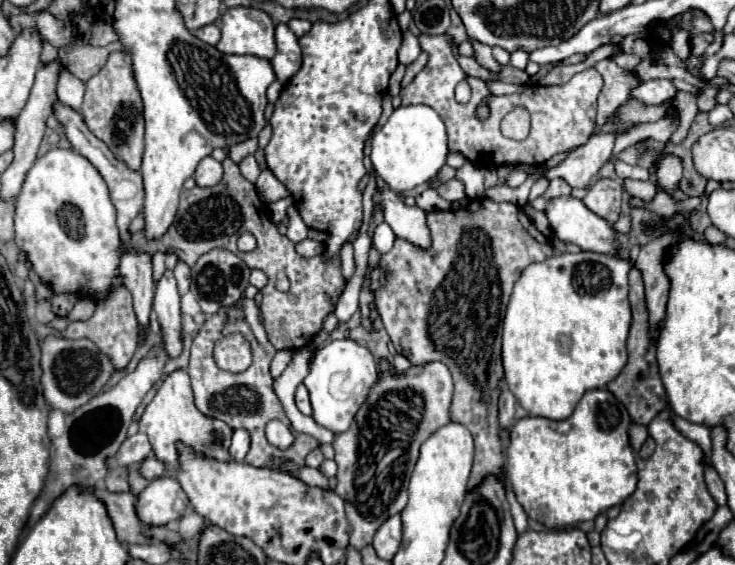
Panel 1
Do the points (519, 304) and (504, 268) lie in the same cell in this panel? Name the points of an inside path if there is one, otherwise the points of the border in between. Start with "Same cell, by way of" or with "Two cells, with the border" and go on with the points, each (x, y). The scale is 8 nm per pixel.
Two cells, with the border (506, 383), (502, 363), (502, 329), (515, 282), (521, 277), (523, 270), (527, 266), (537, 262), (544, 262), (556, 253)

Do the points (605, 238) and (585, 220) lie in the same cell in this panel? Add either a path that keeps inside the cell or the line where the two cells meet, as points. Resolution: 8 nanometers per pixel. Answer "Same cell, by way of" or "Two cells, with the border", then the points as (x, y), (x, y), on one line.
Same cell, by way of (598, 226)

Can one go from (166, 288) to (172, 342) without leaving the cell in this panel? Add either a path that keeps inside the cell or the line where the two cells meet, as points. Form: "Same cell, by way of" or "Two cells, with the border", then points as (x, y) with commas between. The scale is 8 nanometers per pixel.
Same cell, by way of (166, 318)

